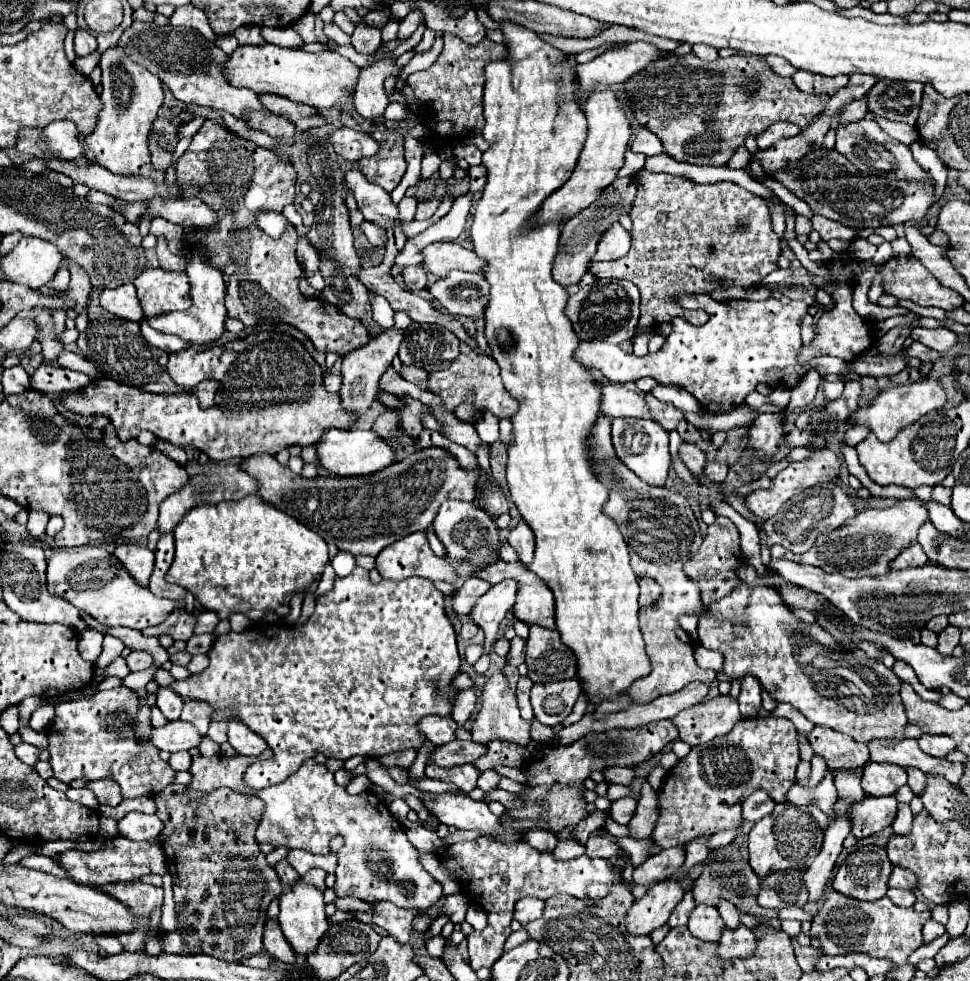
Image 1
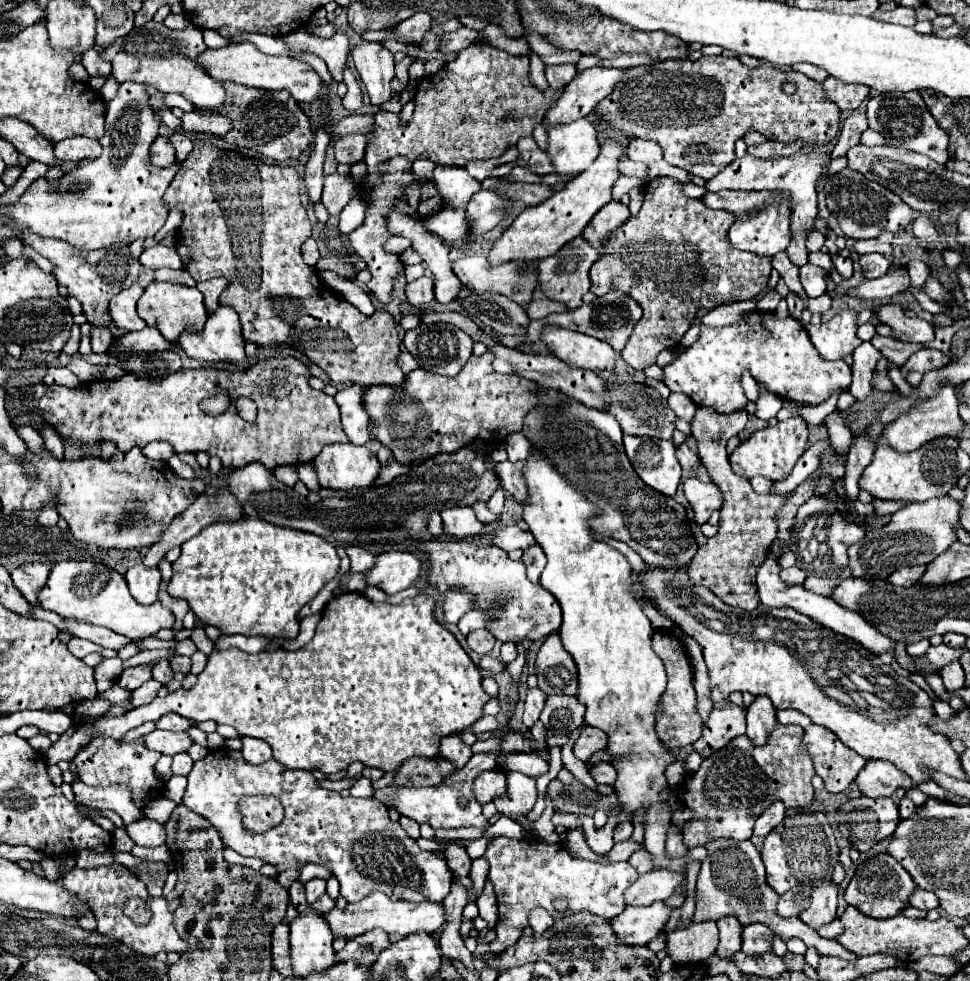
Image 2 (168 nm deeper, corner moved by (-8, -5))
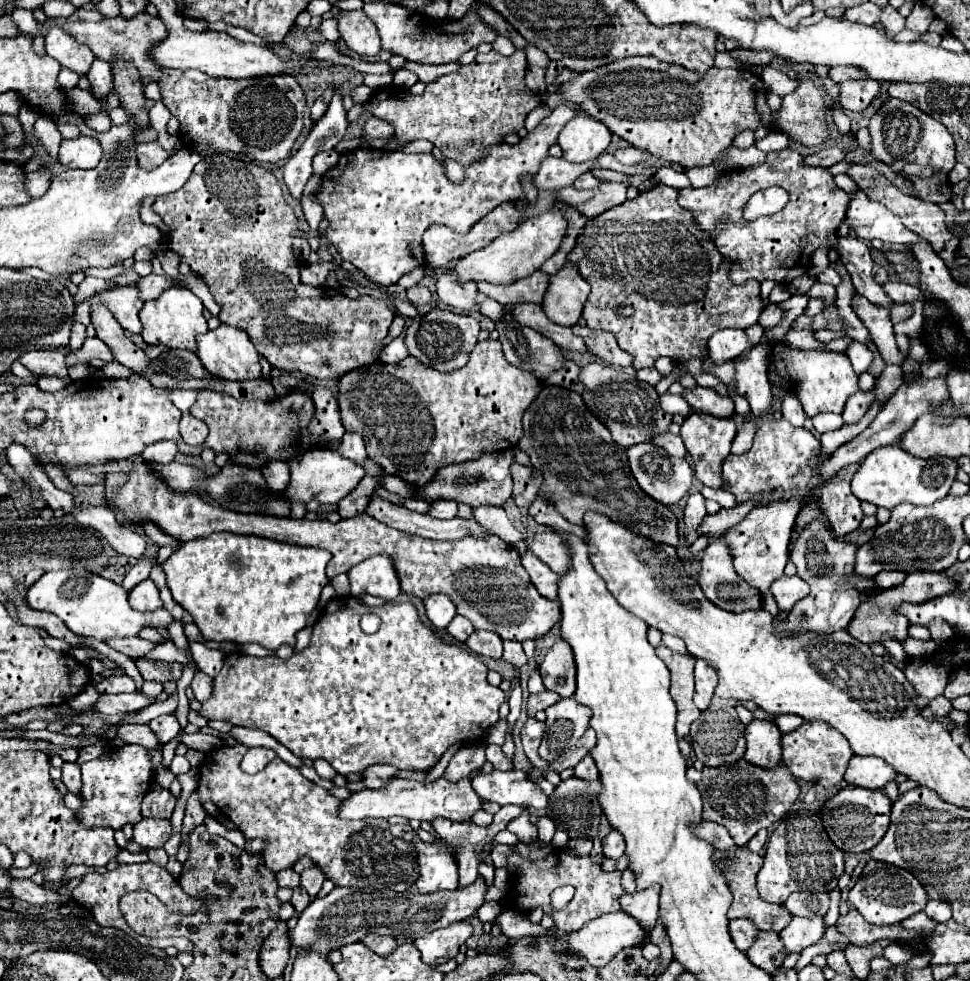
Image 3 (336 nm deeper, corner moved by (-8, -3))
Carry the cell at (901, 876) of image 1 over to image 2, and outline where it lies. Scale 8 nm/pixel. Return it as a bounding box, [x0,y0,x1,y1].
[910,889,940,911]

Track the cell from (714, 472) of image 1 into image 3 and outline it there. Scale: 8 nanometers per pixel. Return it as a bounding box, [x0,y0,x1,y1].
[684,491,706,545]

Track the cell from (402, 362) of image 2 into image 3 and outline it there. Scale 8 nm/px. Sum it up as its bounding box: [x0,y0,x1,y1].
[380,337,410,363]

